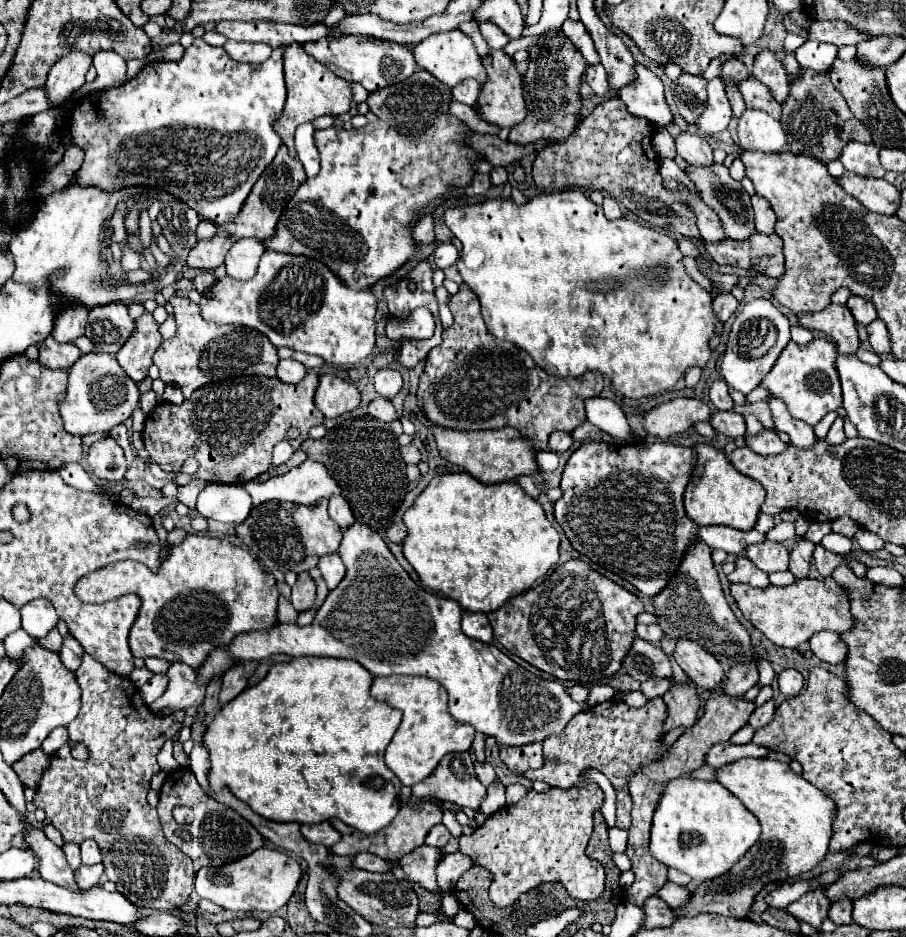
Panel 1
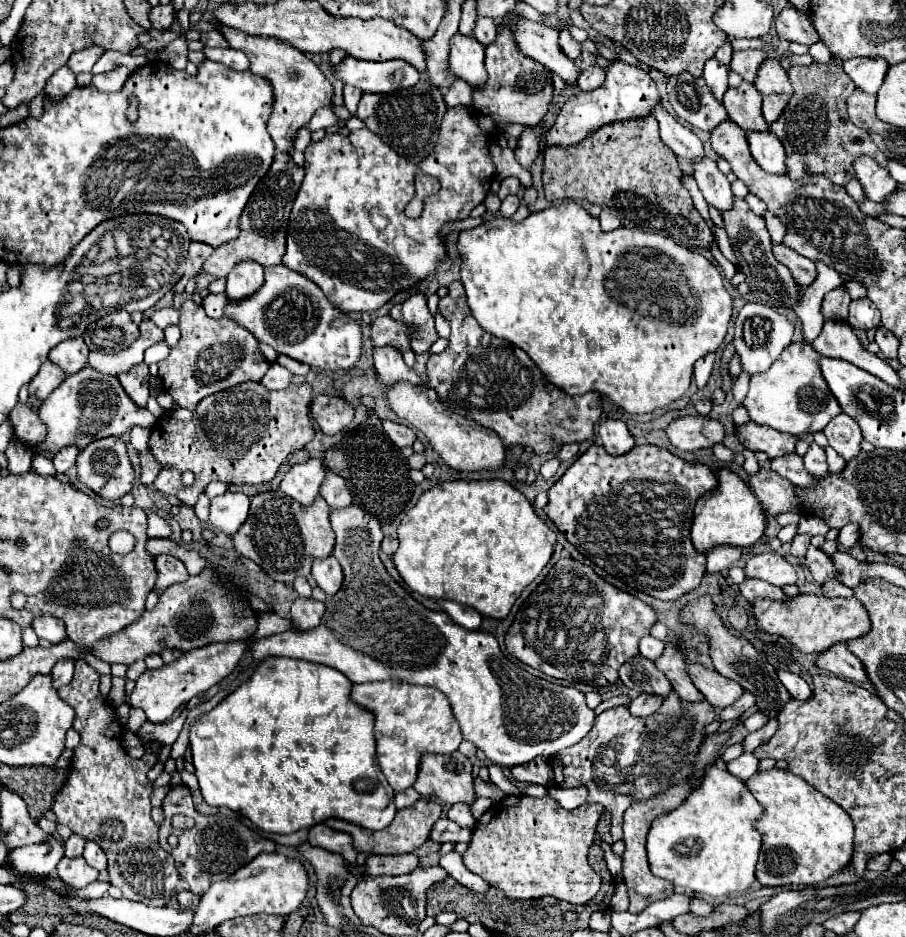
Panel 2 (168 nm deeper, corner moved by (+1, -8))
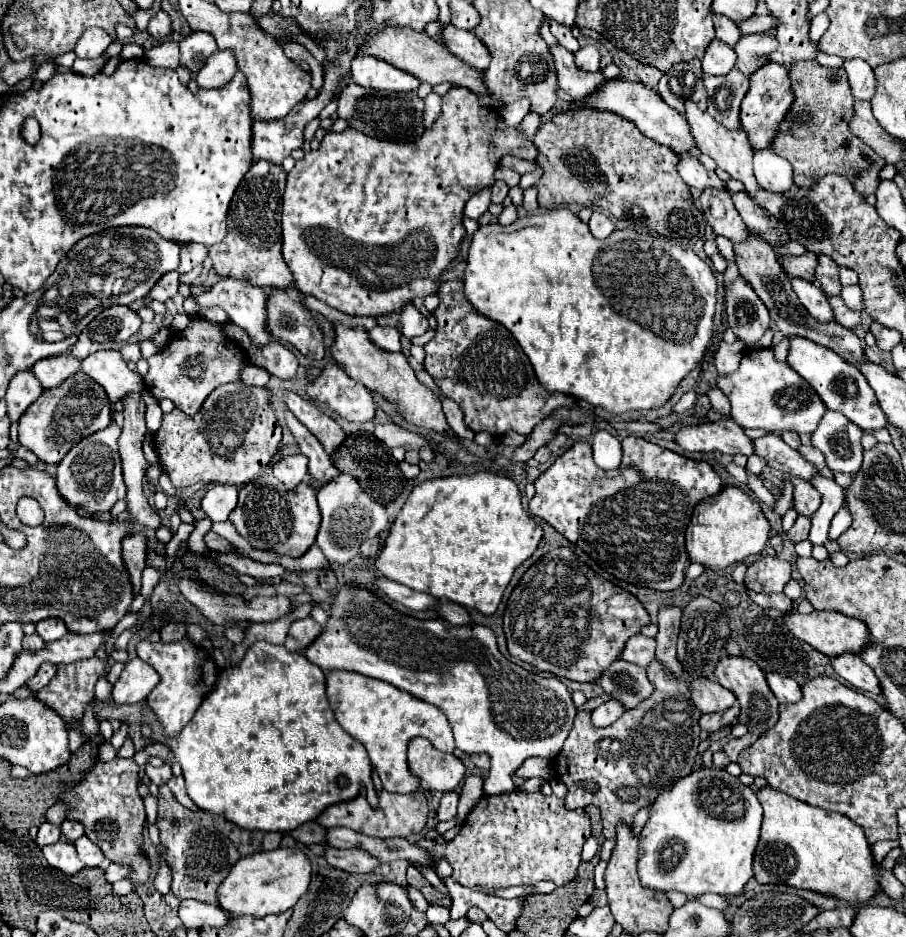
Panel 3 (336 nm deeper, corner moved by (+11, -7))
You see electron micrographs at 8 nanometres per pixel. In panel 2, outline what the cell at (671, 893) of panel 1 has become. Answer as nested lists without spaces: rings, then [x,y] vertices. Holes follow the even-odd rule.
[[[694,899],[694,903],[690,907],[692,907],[692,913],[696,917],[708,917],[714,911],[714,905],[708,903],[708,901],[704,901],[704,899]]]

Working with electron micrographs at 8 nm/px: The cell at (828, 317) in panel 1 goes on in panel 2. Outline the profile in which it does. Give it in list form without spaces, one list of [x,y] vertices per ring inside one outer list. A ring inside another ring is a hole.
[[[844,285],[836,287],[834,291],[826,293],[824,295],[824,301],[822,301],[822,313],[824,313],[824,319],[830,319],[830,317],[840,317],[840,319],[846,319],[846,311],[848,311],[848,305],[850,305],[850,295],[848,291],[844,289]]]

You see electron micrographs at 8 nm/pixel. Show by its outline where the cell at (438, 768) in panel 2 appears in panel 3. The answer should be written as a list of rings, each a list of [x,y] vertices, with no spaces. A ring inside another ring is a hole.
[[[412,738],[408,742],[408,766],[410,772],[420,780],[420,788],[434,792],[454,792],[464,778],[464,764],[454,754],[436,750],[426,738]]]

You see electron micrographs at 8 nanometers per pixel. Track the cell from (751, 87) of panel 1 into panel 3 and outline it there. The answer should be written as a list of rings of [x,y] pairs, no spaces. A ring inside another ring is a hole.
[[[736,68],[726,76],[704,78],[708,90],[708,114],[726,128],[740,128],[740,102],[748,92],[748,78]]]

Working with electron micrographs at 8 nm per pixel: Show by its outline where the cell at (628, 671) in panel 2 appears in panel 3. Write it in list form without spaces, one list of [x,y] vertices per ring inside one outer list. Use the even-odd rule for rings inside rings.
[[[622,658],[614,660],[604,670],[600,684],[610,698],[622,702],[628,710],[636,708],[654,690],[646,678],[646,670],[640,670],[640,666],[632,666],[632,662],[624,662]]]

